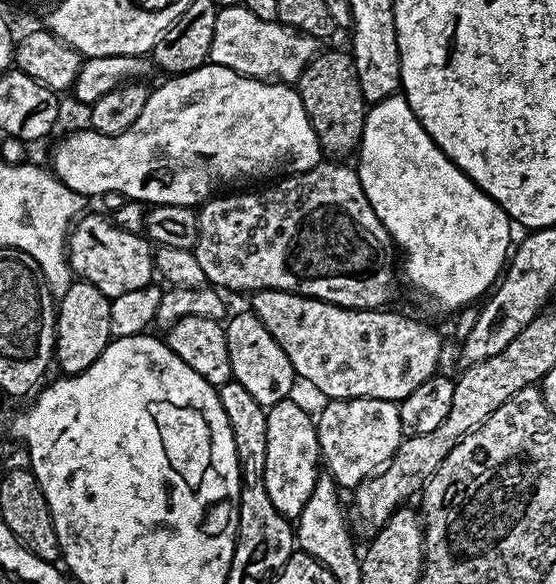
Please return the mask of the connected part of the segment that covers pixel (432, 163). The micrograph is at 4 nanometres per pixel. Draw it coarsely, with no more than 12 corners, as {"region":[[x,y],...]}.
{"region":[[404,94],[366,110],[355,170],[404,282],[453,311],[511,255],[509,215]]}

